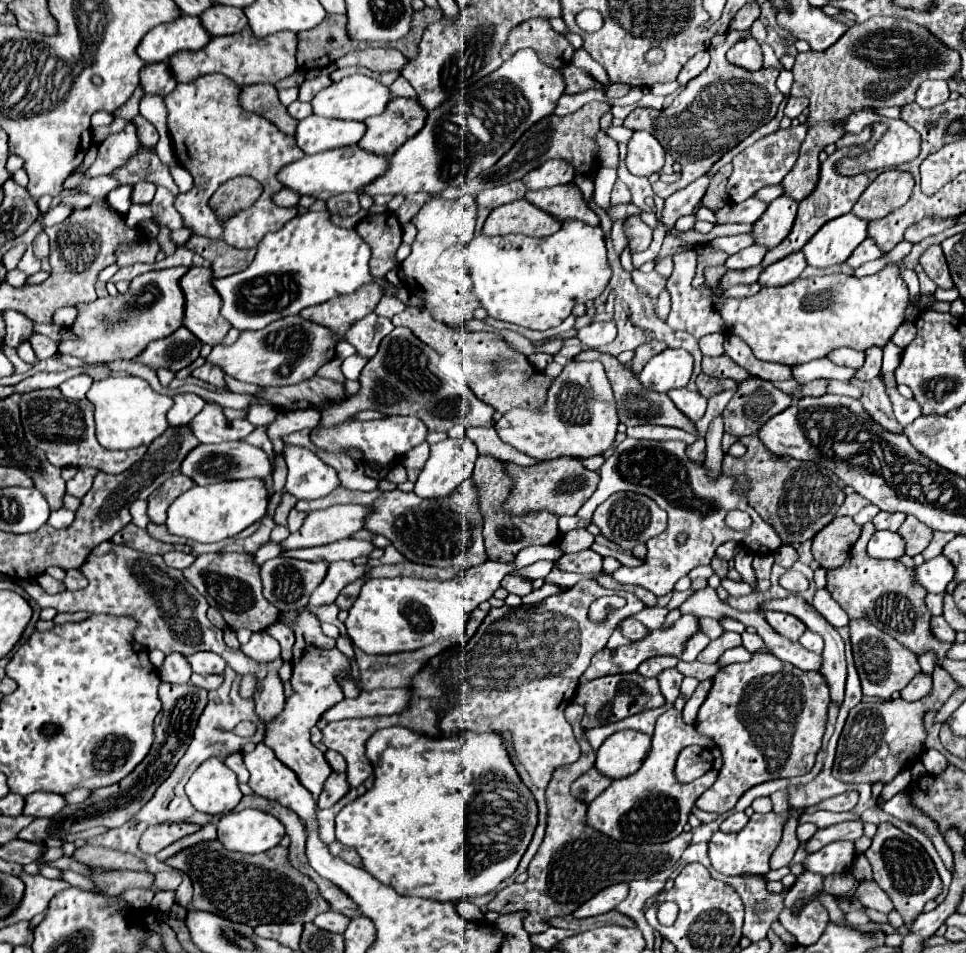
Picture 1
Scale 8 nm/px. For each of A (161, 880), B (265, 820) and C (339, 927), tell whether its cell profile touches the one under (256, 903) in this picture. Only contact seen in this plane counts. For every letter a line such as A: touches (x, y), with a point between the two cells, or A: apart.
A: touches (175, 869)
B: touches (241, 851)
C: touches (321, 913)

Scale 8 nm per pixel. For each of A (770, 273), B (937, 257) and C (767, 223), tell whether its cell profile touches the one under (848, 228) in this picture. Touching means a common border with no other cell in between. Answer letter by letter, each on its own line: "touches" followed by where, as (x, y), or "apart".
A: touches (804, 257)
B: apart
C: apart

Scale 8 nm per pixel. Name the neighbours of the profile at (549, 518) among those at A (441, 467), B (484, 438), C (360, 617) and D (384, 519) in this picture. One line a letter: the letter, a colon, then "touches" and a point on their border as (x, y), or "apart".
A: touches (474, 465)
B: touches (493, 457)
C: touches (519, 551)
D: touches (480, 516)

